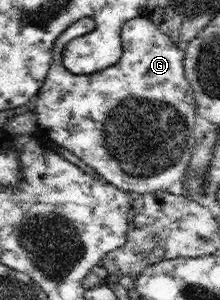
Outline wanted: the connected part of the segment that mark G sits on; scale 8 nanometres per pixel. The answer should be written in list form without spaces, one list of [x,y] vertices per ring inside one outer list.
[[[85,17],[68,26],[56,39],[45,82],[35,96],[39,133],[48,143],[70,150],[94,168],[100,178],[118,188],[138,194],[166,191],[174,182],[185,178],[197,145],[194,135],[196,103],[184,74],[185,51],[150,19],[137,17],[124,22],[120,28],[123,53],[116,64],[99,73],[74,74],[64,67],[62,50],[70,39],[88,33],[93,27],[93,21]]]

